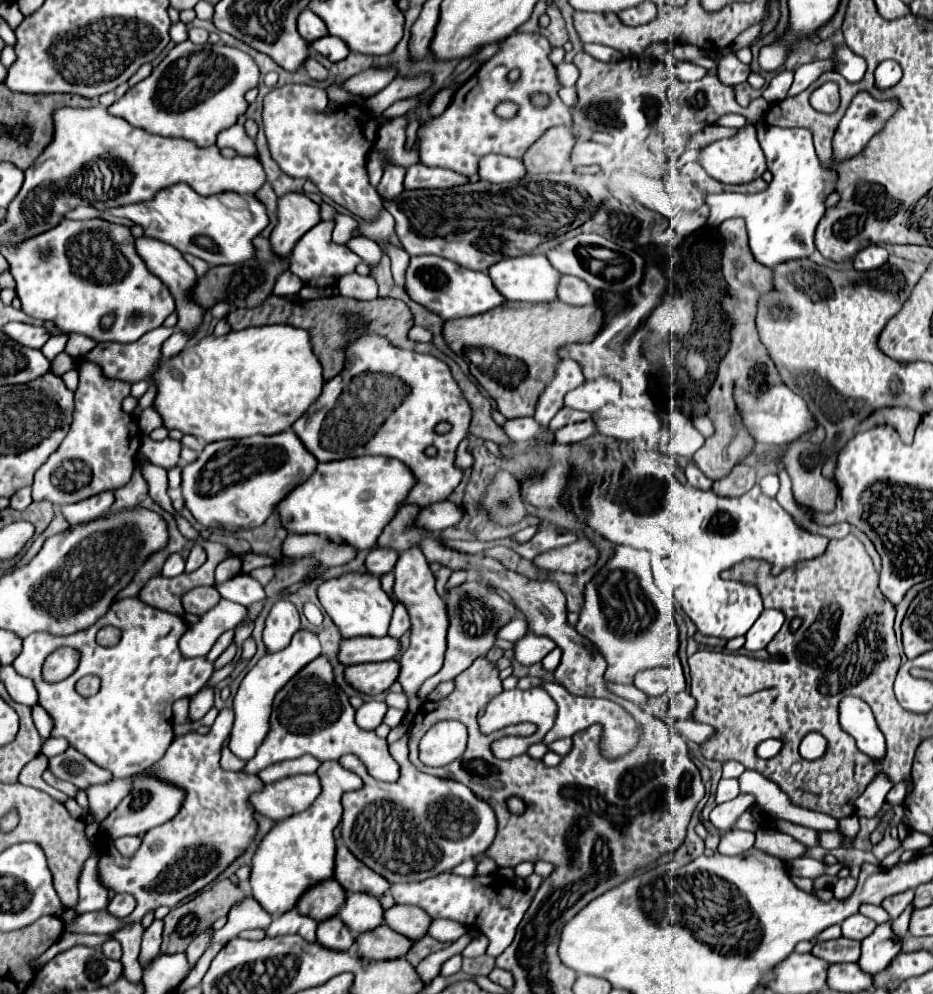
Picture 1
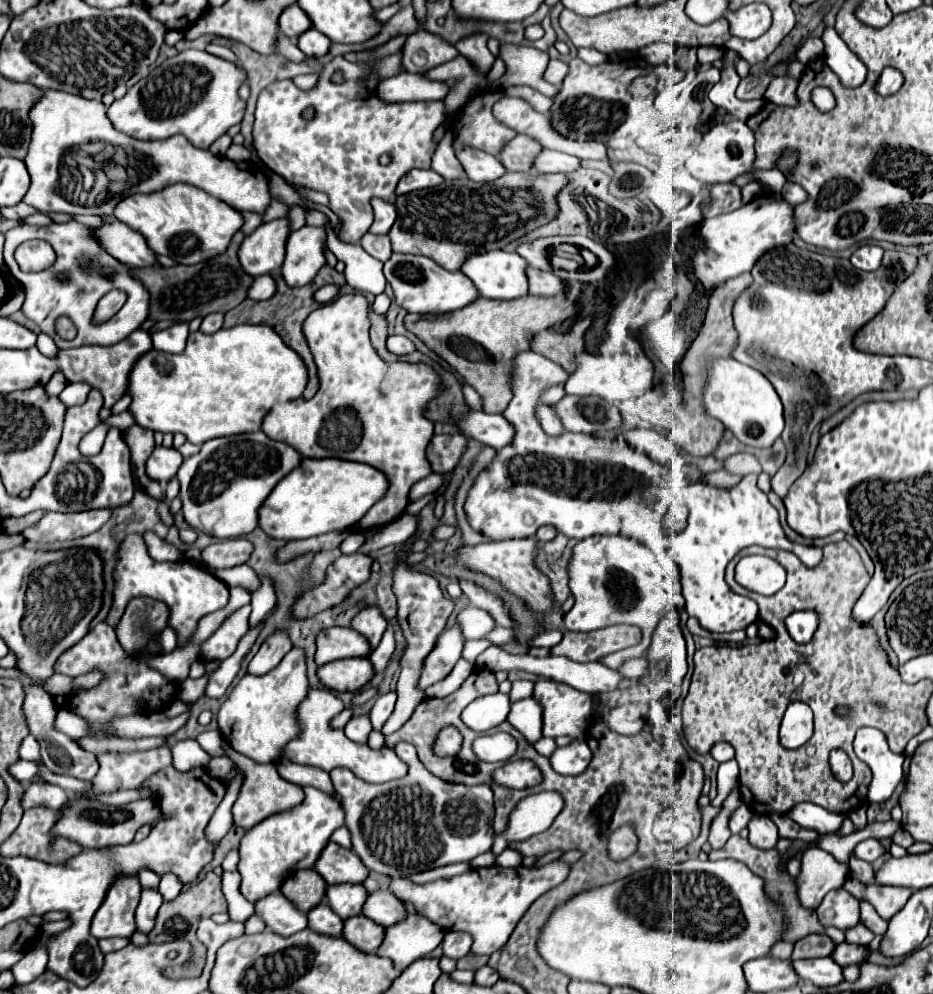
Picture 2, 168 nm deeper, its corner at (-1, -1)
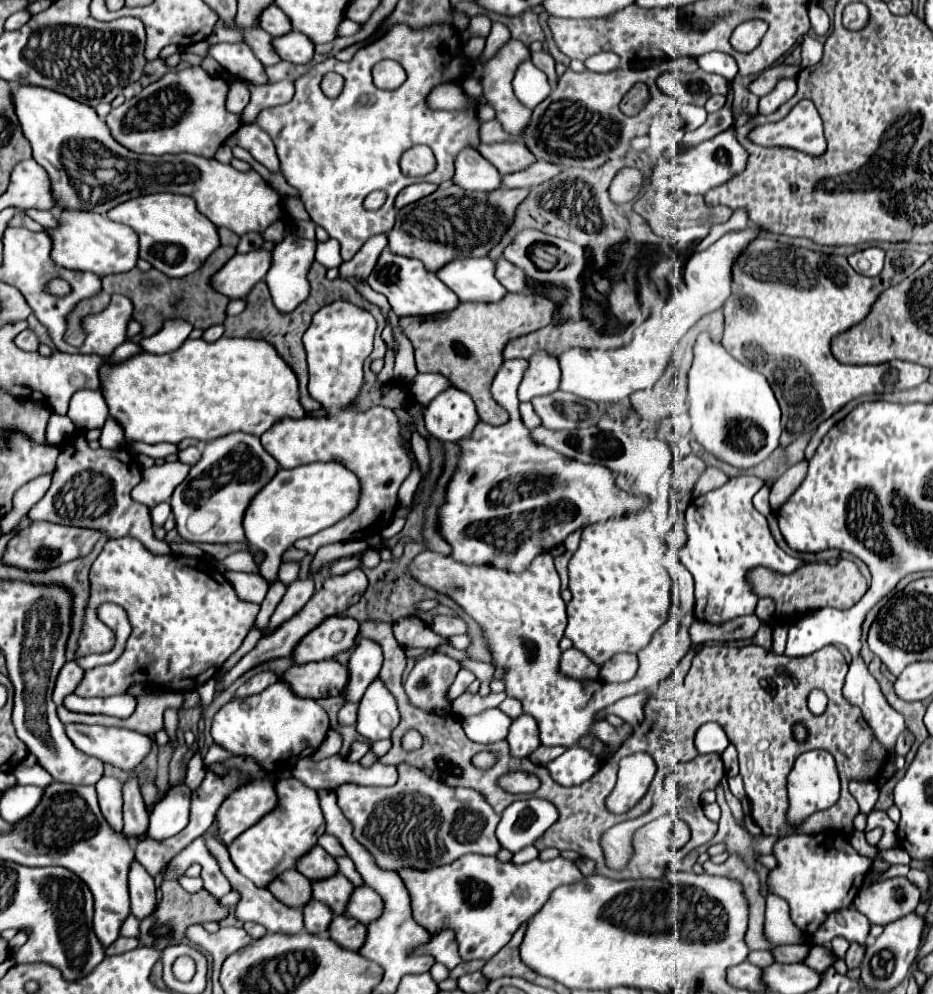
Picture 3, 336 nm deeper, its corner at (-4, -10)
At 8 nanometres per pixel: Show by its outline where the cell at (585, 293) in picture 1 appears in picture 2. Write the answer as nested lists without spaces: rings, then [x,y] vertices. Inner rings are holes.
[[[528,266],[528,288],[536,296],[556,296],[564,292],[564,282],[552,272],[542,272]]]

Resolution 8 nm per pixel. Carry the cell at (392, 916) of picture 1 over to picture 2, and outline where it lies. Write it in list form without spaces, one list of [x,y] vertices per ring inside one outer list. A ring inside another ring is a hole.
[[[378,890],[368,894],[364,902],[364,916],[374,920],[380,926],[390,926],[404,918],[406,914],[404,904],[390,892],[390,890]]]

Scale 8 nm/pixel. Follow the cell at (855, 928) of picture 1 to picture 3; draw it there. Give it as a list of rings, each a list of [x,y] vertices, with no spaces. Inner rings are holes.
[[[851,943],[851,945],[849,945],[849,951],[847,951],[847,955],[845,955],[845,963],[847,963],[849,969],[855,969],[855,967],[861,965],[863,957],[865,957],[865,945]]]

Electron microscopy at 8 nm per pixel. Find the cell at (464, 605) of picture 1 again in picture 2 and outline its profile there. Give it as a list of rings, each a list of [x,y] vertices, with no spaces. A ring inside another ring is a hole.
[[[452,626],[450,630],[444,630],[440,634],[436,646],[424,660],[424,670],[422,670],[422,676],[418,682],[420,690],[426,690],[434,682],[440,682],[450,674],[452,666],[462,656],[462,642],[464,642],[464,636],[460,634],[460,630],[456,626]]]

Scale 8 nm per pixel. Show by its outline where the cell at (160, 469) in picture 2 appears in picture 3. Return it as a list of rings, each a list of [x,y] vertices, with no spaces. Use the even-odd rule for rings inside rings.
[[[179,461],[153,465],[143,471],[143,479],[135,487],[133,497],[147,507],[155,507],[163,501],[169,501],[175,487],[187,477],[189,469],[189,465],[183,465]]]

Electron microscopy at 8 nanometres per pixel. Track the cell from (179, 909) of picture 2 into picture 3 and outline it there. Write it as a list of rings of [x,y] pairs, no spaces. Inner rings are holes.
[[[161,883],[161,891],[163,891],[163,899],[159,903],[159,907],[155,909],[155,913],[141,921],[141,937],[139,941],[147,947],[155,947],[155,949],[165,949],[169,945],[179,945],[179,943],[189,943],[187,939],[187,927],[197,925],[197,923],[207,923],[207,921],[221,921],[229,915],[229,907],[221,905],[217,897],[213,897],[209,891],[201,889],[199,893],[187,893],[181,885],[177,883]]]

